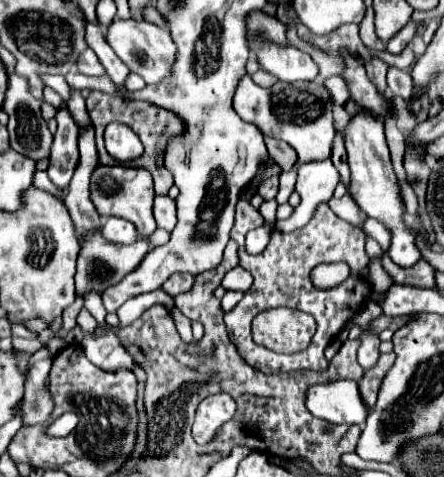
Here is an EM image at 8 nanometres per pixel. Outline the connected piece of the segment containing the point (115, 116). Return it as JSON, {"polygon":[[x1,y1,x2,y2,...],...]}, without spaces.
{"polygon":[[91,91,91,93,89,93,89,117,91,117,93,129,95,129,99,161,101,161,103,165,117,163,117,161,105,151,105,145,103,145,103,129,105,129,111,121,125,123,125,125,129,125,129,127,139,135,139,139,141,139,141,143,143,143,143,147,145,147,145,153,143,153,139,159,131,161,129,165,131,165,131,167,141,167,141,169,151,171,151,177,153,177,155,193,157,193,157,195,165,195,165,193,169,191,169,187,173,185,173,177,171,177,171,173,169,173,169,171,163,167,163,163,161,163,163,151,165,151,165,147,167,147,167,143,163,143,163,133,165,133,165,129,167,129,167,135,171,133,171,127,173,127,173,125,169,125,171,121,177,123,177,131,175,131,175,133,179,133,179,131,183,129,179,117,175,117,173,113,167,113,165,109,159,109,159,107,155,107,155,105,151,105,151,103,145,103,145,101,123,101,123,99,119,99,119,97,113,97,113,95,107,95,107,93,101,93,101,91]]}

